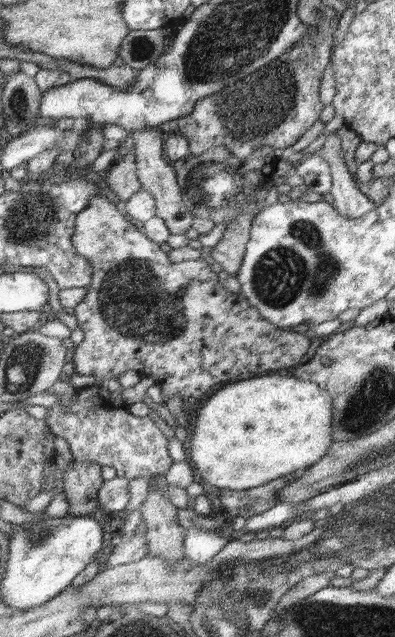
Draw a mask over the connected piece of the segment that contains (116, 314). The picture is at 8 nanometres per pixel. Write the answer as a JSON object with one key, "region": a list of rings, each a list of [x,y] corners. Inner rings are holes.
{"region":[[[101,191],[100,195],[95,195],[88,206],[76,216],[76,232],[73,236],[73,246],[76,248],[78,255],[84,256],[90,262],[90,266],[94,270],[92,284],[87,288],[85,294],[86,298],[74,310],[70,311],[77,317],[78,327],[81,328],[85,335],[83,342],[75,348],[73,364],[77,375],[94,376],[98,382],[102,383],[109,379],[118,378],[120,374],[128,370],[135,370],[140,376],[153,377],[157,381],[157,385],[161,388],[161,394],[163,394],[163,404],[172,396],[178,394],[182,400],[181,406],[183,410],[186,414],[191,414],[189,410],[193,410],[193,406],[199,404],[207,394],[213,394],[215,390],[219,390],[221,382],[227,385],[231,384],[231,382],[237,382],[237,372],[239,372],[239,376],[243,374],[239,380],[248,380],[259,376],[275,375],[278,370],[287,368],[291,370],[302,364],[303,357],[311,346],[312,340],[307,335],[290,332],[287,329],[279,329],[264,320],[258,314],[258,311],[249,305],[247,297],[243,296],[242,293],[233,294],[233,292],[227,292],[221,286],[216,272],[211,271],[208,259],[174,263],[155,242],[151,242],[151,239],[147,238],[147,235],[137,223],[127,220],[117,210],[115,201],[107,199],[105,192]]]}

